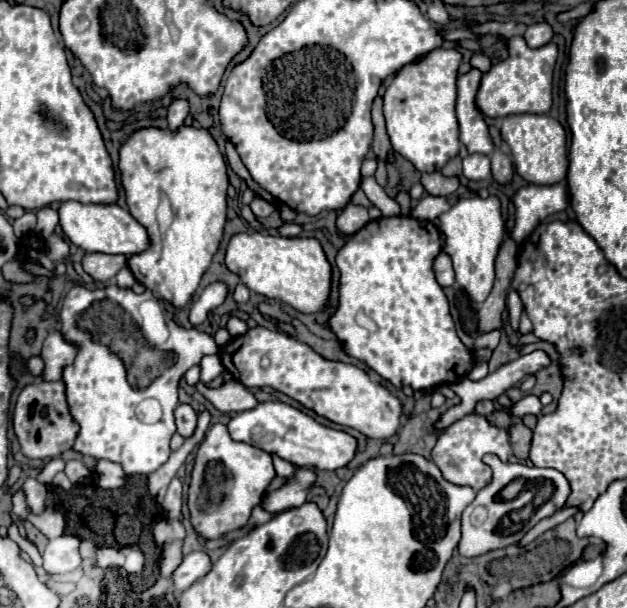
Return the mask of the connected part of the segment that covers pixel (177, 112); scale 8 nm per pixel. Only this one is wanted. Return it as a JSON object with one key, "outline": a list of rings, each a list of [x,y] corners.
{"outline":[[[174,99],[170,105],[168,105],[168,125],[172,131],[176,131],[184,119],[188,115],[188,101],[186,99]]]}

